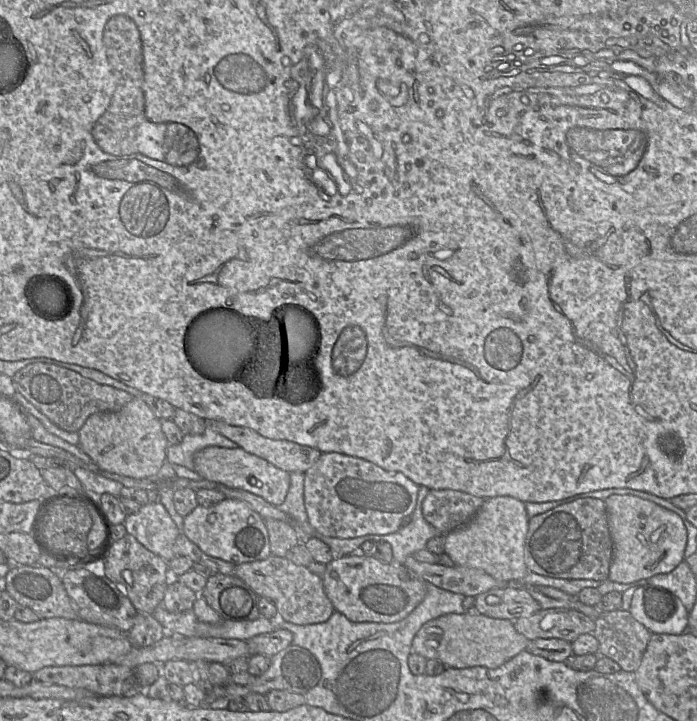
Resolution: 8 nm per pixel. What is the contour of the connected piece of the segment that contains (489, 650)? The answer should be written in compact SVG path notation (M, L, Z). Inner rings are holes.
M473 611L446 614L424 623L413 638L411 653L419 654L427 660L438 660L446 667L498 668L526 650L528 643L529 639L517 632L511 620L491 618Z

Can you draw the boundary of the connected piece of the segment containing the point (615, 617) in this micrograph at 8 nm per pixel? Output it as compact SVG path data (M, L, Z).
M622 609L601 612L594 622L592 634L599 642L597 654L612 659L621 670L635 672L652 633Z

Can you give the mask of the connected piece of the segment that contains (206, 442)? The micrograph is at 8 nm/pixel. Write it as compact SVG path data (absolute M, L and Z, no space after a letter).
M207 423L203 434L184 435L179 444L169 445L166 450L166 461L171 465L181 465L194 471L193 457L195 453L208 446L230 449L239 447L234 441L216 432Z

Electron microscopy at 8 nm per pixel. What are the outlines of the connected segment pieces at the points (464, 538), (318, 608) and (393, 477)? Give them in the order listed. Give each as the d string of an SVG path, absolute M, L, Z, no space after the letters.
M511 496L485 499L465 525L444 534L444 552L456 566L481 569L506 584L521 584L528 572L525 562L525 539L529 516L525 503Z
M270 555L265 559L235 565L234 575L244 581L259 597L271 600L286 622L297 625L327 621L335 611L323 585L323 577L306 566L296 565L287 557Z
M337 452L322 453L305 472L304 505L315 537L355 538L364 535L385 535L398 531L416 507L419 486L401 472L389 472L378 465Z

